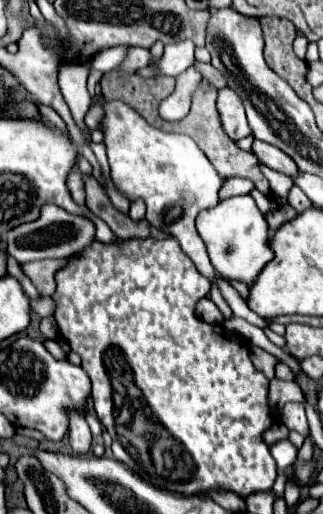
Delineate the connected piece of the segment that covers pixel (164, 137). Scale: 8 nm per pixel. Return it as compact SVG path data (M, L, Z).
M103 98L99 100L105 110L101 130L109 150L109 166L115 186L125 188L129 198L143 198L147 204L145 218L151 222L151 226L177 238L181 250L193 260L197 270L215 282L217 272L209 262L203 242L199 240L195 218L201 210L213 208L219 202L217 192L223 184L223 178L215 172L193 138L149 126L143 116L123 102L105 102Z

